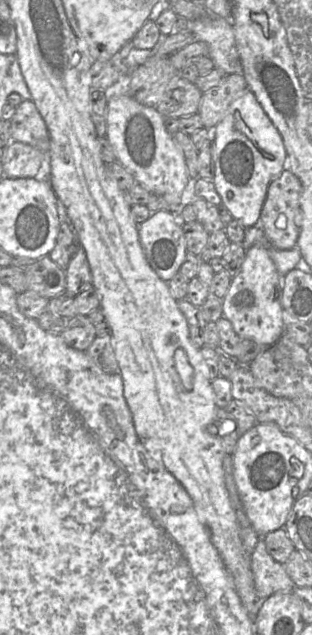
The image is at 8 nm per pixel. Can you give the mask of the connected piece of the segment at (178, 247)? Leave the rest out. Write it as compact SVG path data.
M160 210L152 212L150 218L139 225L138 233L149 265L163 281L169 282L179 272L187 253L182 227L175 222L173 213Z

